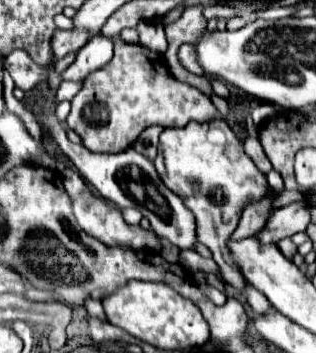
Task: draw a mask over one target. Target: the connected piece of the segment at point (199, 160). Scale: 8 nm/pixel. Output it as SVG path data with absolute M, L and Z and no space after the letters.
M216 120L212 124L190 122L184 128L164 128L160 134L160 150L154 164L164 184L174 194L178 194L184 206L194 214L198 242L210 248L224 282L238 290L244 290L246 282L242 282L242 276L238 274L238 270L234 270L234 262L230 262L230 254L226 254L226 238L236 230L244 204L264 198L272 190L268 188L266 176L244 152L242 140L222 120Z

